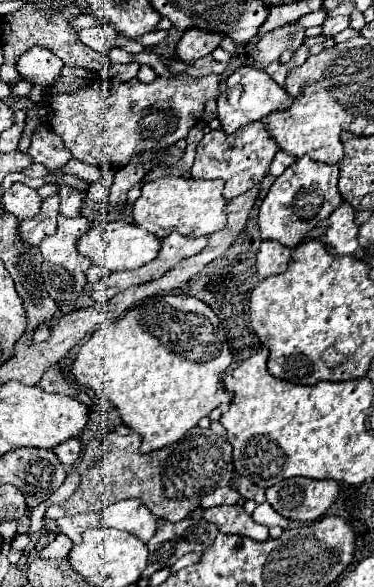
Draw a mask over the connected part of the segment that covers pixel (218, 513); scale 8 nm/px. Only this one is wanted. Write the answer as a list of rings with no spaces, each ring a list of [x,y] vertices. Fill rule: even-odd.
[[[241,504],[233,506],[215,506],[203,512],[203,518],[207,522],[213,522],[221,532],[225,534],[239,534],[247,536],[257,542],[265,542],[269,538],[269,528],[257,524]]]

